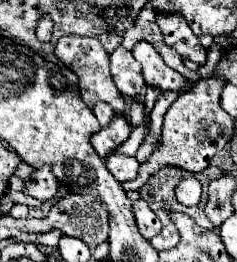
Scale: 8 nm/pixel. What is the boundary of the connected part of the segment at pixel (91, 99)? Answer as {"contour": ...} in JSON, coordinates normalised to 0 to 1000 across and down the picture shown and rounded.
{"contour":[[[266,137],[241,160],[241,176],[232,176],[232,214],[266,244],[300,252],[300,267],[325,282],[333,336],[342,336],[342,374],[359,382],[359,397],[376,412],[392,412],[409,389],[451,389],[451,397],[468,397],[468,412],[494,435],[519,435],[527,389],[519,389],[511,351],[494,344],[494,328],[468,305],[468,282],[460,282],[460,214],[451,214],[451,198],[435,198],[435,176],[418,168],[418,153],[376,145],[376,137]]]}

